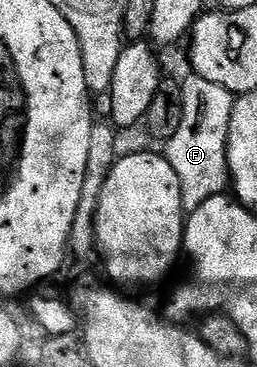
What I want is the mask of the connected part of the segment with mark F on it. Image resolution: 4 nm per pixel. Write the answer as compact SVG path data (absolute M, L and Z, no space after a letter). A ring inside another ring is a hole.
M190 75L187 81L181 82L181 86L184 115L176 135L172 135L170 140L165 142L164 156L168 159L168 163L172 163L172 171L176 171L180 181L182 208L187 214L192 214L196 211L196 207L200 207L208 199L221 197L227 192L230 167L226 160L226 147L230 139L230 120L236 97L224 87L216 87L216 83L208 83L208 79L197 75Z

